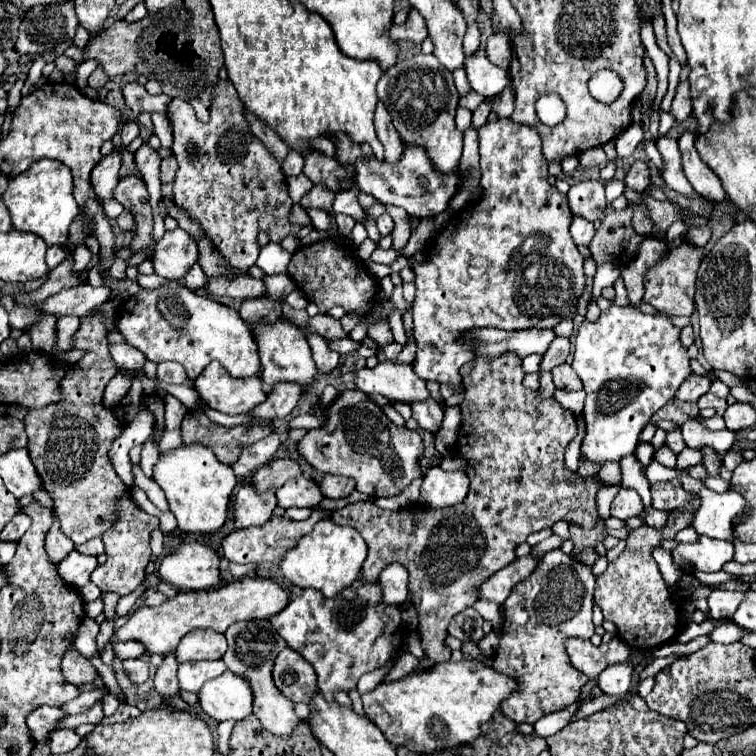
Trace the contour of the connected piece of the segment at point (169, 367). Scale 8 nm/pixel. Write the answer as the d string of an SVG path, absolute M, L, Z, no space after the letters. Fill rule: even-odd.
M161 362L157 364L157 378L167 384L187 384L189 378L185 374L185 368L177 362Z

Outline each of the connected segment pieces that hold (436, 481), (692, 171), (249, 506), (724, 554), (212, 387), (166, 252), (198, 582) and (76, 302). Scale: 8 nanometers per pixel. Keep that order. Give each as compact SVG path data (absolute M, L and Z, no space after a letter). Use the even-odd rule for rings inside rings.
M439 466L423 474L419 502L429 508L447 508L463 502L469 492L469 476L461 470L445 472Z
M683 132L677 140L679 152L683 158L683 172L693 184L693 188L707 200L713 202L723 202L725 190L721 186L721 180L713 174L713 170L699 158L695 150L695 134L693 132Z
M253 484L239 488L235 496L235 528L249 528L265 524L277 506L273 492L257 492Z
M699 534L697 542L693 544L677 544L677 548L671 550L671 558L683 572L717 572L733 558L733 542Z
M213 360L201 372L201 376L193 380L193 386L209 408L229 416L251 412L257 404L265 400L261 380L231 378L217 360Z
M181 228L167 230L155 246L153 266L155 272L169 280L181 280L189 266L197 262L197 242Z
M189 542L163 558L159 576L179 592L211 590L223 580L219 562L219 556L209 546Z
M89 282L71 288L71 290L61 290L55 296L49 296L41 308L49 314L55 316L85 316L87 312L91 312L93 308L97 308L99 304L103 304L105 300L111 298L111 288L109 286L91 286Z

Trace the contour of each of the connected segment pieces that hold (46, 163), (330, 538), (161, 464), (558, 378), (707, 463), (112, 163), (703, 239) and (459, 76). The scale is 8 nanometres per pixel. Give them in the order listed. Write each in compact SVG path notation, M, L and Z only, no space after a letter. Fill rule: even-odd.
M49 158L37 160L27 172L9 180L3 202L17 230L39 234L47 246L69 244L69 226L79 216L79 204L73 198L73 178L65 164Z
M321 520L309 534L305 534L297 542L295 548L291 548L283 556L279 568L283 576L295 586L313 588L319 590L325 598L331 598L359 578L365 556L367 556L367 544L357 530L349 526L337 526L333 520Z
M181 446L173 452L161 454L153 468L155 482L163 488L169 510L175 514L177 524L187 534L211 534L227 522L229 496L237 484L233 470L221 464L207 446Z
M561 364L561 366L553 368L551 376L553 376L555 388L559 388L559 390L581 390L579 376L569 364Z
M704 446L701 451L703 453L701 464L706 468L710 476L719 477L719 469L722 465L722 461L717 451L709 446Z
M113 150L109 156L103 156L91 172L93 190L101 204L107 204L113 198L113 190L119 182L119 168L121 168L121 150Z
M708 226L690 227L686 234L686 239L690 244L704 247L711 239L712 231Z
M463 66L454 70L452 75L460 97L465 96L467 93L472 91Z

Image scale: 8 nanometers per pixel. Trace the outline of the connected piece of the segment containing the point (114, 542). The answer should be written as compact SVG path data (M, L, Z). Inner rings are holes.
M129 494L121 500L121 514L119 514L119 522L107 530L103 534L103 542L105 542L105 554L107 554L107 562L97 566L91 574L91 582L95 586L99 586L101 592L117 592L119 596L127 596L131 594L145 578L145 566L151 560L151 532L159 526L159 518L157 516L149 516L145 514L141 508L137 508L133 504L133 500L129 498Z

